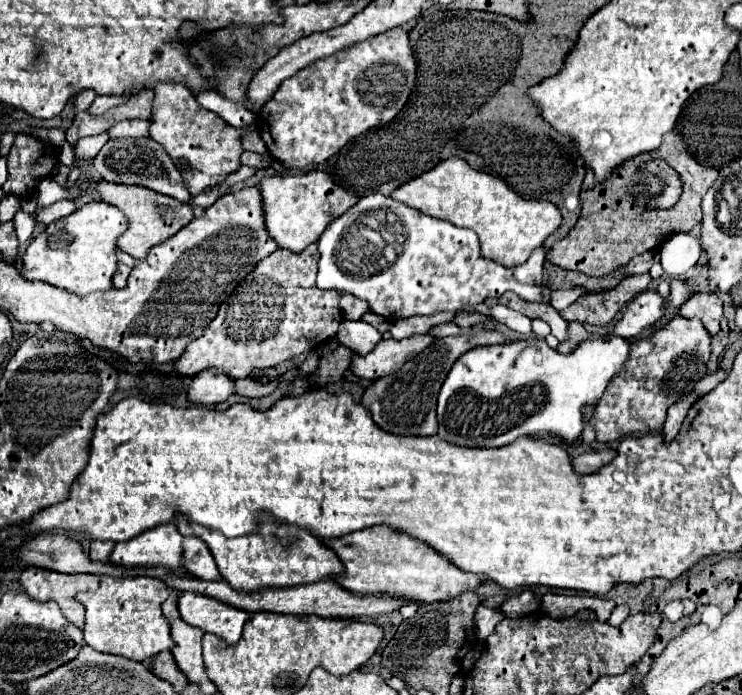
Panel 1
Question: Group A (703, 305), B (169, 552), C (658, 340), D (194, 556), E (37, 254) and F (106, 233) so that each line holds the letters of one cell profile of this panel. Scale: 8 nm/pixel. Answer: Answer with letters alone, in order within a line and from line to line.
A
B
C
D
E F

